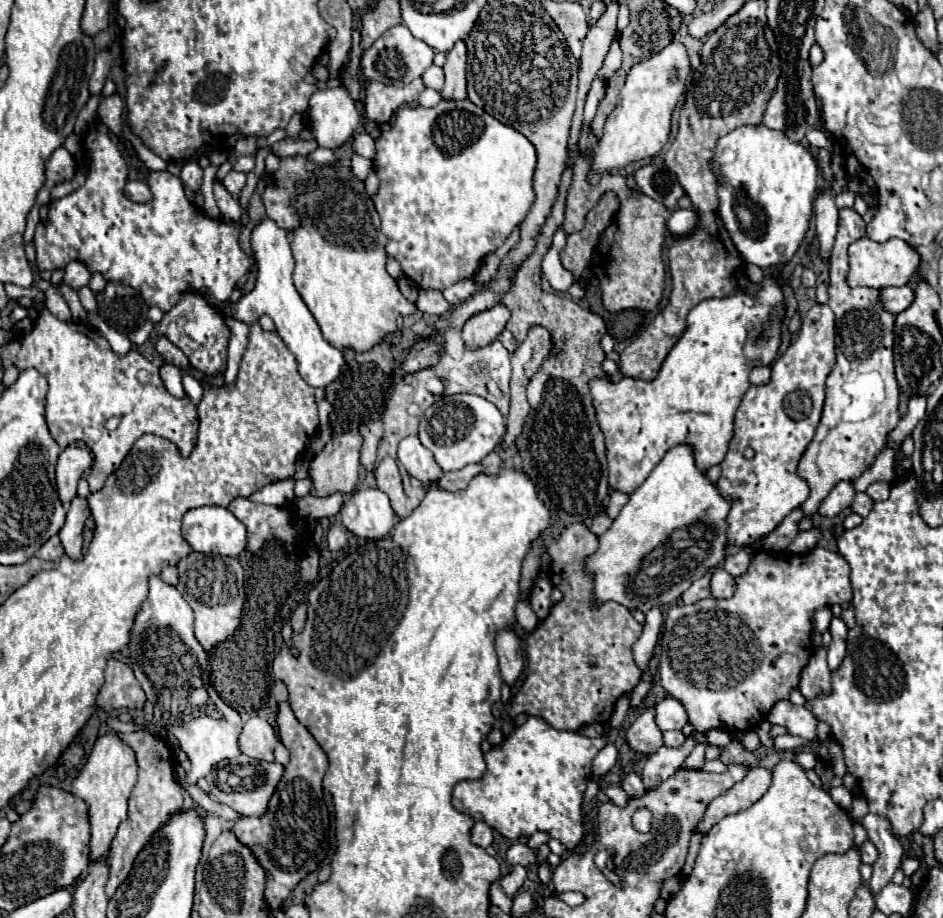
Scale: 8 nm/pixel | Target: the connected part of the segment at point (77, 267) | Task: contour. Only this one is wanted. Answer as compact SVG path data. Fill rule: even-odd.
M71 261L67 267L65 267L65 277L63 277L63 283L75 291L79 291L81 287L85 287L91 279L91 273L89 269L79 263L79 261Z

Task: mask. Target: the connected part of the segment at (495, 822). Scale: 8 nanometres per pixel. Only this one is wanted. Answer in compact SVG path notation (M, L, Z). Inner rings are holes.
M527 717L501 745L485 753L487 771L479 781L461 781L453 789L453 805L457 811L471 815L475 821L485 821L507 839L531 837L537 831L547 831L567 849L575 849L583 839L587 823L581 817L581 797L591 777L591 761L607 745L607 733L601 737L585 737L573 731L553 729L543 717Z

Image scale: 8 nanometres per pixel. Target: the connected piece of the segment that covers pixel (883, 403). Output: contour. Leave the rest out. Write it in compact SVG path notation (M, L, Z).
M853 209L839 211L839 231L829 257L829 305L835 313L837 325L837 363L827 377L827 397L819 427L813 441L805 449L797 473L807 481L811 493L801 505L809 517L815 515L819 503L827 497L831 487L843 479L855 481L867 471L877 455L885 449L887 431L899 423L899 385L893 369L893 321L895 315L881 309L879 291L869 287L851 289L845 283L849 271L847 247L865 235L865 223Z

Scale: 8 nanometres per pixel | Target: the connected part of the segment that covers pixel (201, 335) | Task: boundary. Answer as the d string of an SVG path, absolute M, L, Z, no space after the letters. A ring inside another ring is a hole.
M187 293L177 307L173 307L163 315L161 323L155 327L155 333L151 335L151 343L157 343L163 335L187 355L189 365L193 369L211 377L223 375L227 365L227 347L229 347L231 331L221 311L209 301L205 301L199 293Z

